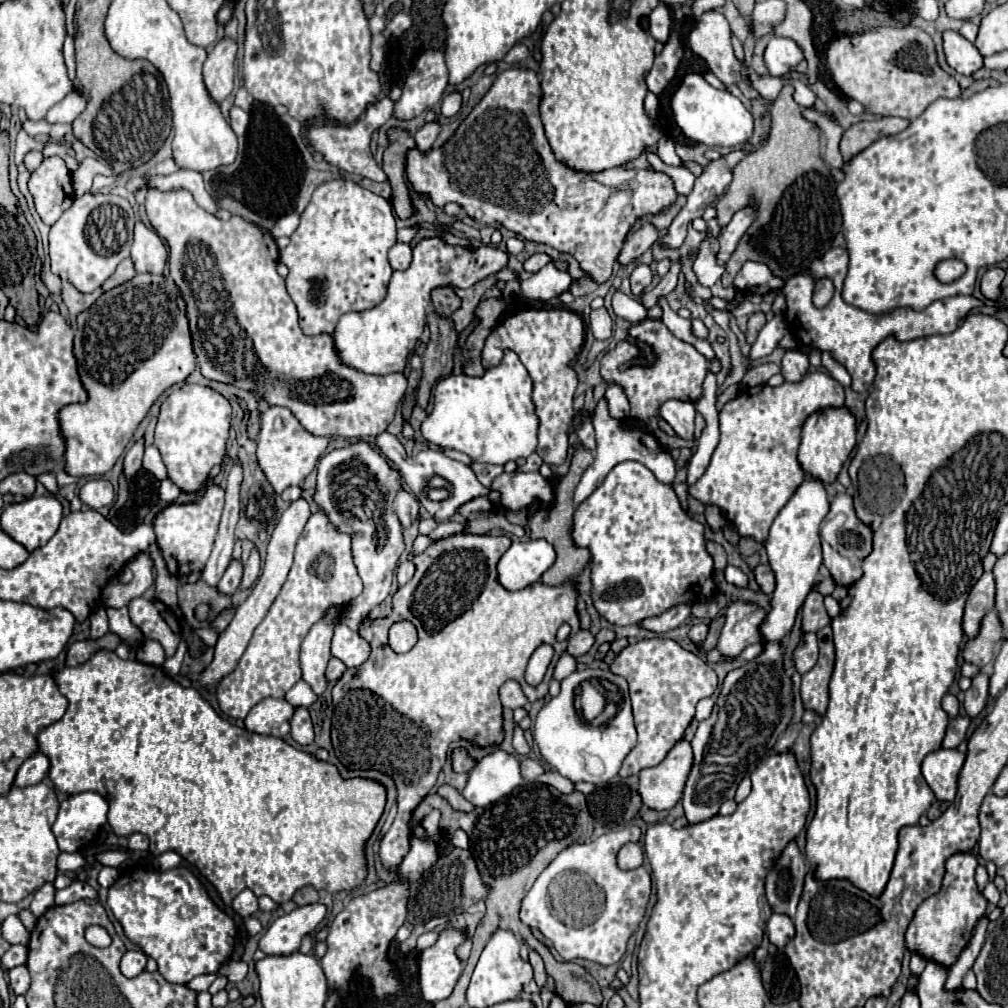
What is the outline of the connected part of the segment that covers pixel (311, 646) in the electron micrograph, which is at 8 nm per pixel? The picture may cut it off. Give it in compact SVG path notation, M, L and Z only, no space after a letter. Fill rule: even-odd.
M331 608L323 620L319 620L309 634L305 636L301 644L301 670L303 680L311 686L311 690L319 696L327 688L325 668L331 658L329 644L333 636L333 628L339 624L339 612L337 608Z

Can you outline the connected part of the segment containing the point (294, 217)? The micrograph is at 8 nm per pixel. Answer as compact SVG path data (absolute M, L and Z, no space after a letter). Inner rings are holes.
M293 212L293 214L283 216L283 218L273 226L271 234L273 234L273 236L291 236L291 234L295 232L297 224L299 224L299 216L301 216L299 212Z

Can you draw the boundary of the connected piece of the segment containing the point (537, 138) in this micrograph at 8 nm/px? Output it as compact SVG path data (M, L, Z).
M509 68L497 74L483 100L469 112L441 148L431 148L427 152L421 152L419 148L407 150L405 174L411 188L417 194L427 196L437 208L443 208L447 202L455 202L479 224L499 222L525 240L543 242L559 252L567 252L579 262L581 270L593 282L603 284L609 280L615 258L621 252L625 236L633 228L635 220L643 214L661 214L675 204L675 184L671 176L651 168L629 170L625 166L617 166L601 172L579 172L569 168L565 162L559 162L545 138L539 114L541 98L541 84L533 70Z

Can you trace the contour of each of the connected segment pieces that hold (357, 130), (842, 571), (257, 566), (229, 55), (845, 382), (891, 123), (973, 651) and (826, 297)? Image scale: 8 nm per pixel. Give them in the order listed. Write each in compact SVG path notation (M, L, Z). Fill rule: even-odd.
M385 96L383 100L371 104L367 108L367 112L355 122L351 124L349 128L347 126L339 126L339 124L323 124L323 126L309 126L307 128L307 138L309 138L309 144L323 154L323 158L331 164L335 164L339 170L343 172L349 172L349 174L359 174L359 176L367 176L371 180L377 180L377 182L383 182L387 180L385 172L381 170L381 166L377 166L377 162L373 160L373 154L369 150L369 136L373 130L377 130L379 126L383 126L389 116L393 114L393 106L395 102Z
M837 494L835 500L830 503L830 510L820 528L820 539L823 554L823 565L831 572L835 584L851 586L861 576L861 560L871 550L871 530L855 516L853 500L847 494ZM843 536L859 536L855 542L845 542Z
M253 548L251 550L251 556L249 556L249 560L247 560L247 564L245 564L245 574L243 574L243 580L241 580L241 590L243 588L251 588L253 586L253 582L257 580L257 576L259 576L259 570L261 570L261 556L259 556L259 550L257 548Z
M223 38L215 44L213 52L207 56L207 60L203 64L205 88L217 104L221 104L233 90L235 54L237 54L235 40Z
M821 352L822 365L830 371L830 374L843 387L851 386L851 376L844 366L841 366L828 352Z
M879 118L873 122L857 122L845 130L841 138L841 154L845 160L853 158L857 152L865 150L869 144L879 140L881 136L899 134L909 126L907 120L901 118Z
M991 610L985 620L981 622L981 632L977 638L969 640L965 650L963 650L963 658L965 662L971 662L979 668L985 668L993 656L995 656L995 650L999 648L1003 640L1003 624L1001 624L1001 618L995 610Z
M815 278L815 284L813 284L813 304L817 308L823 308L829 304L833 296L833 282L831 278Z

